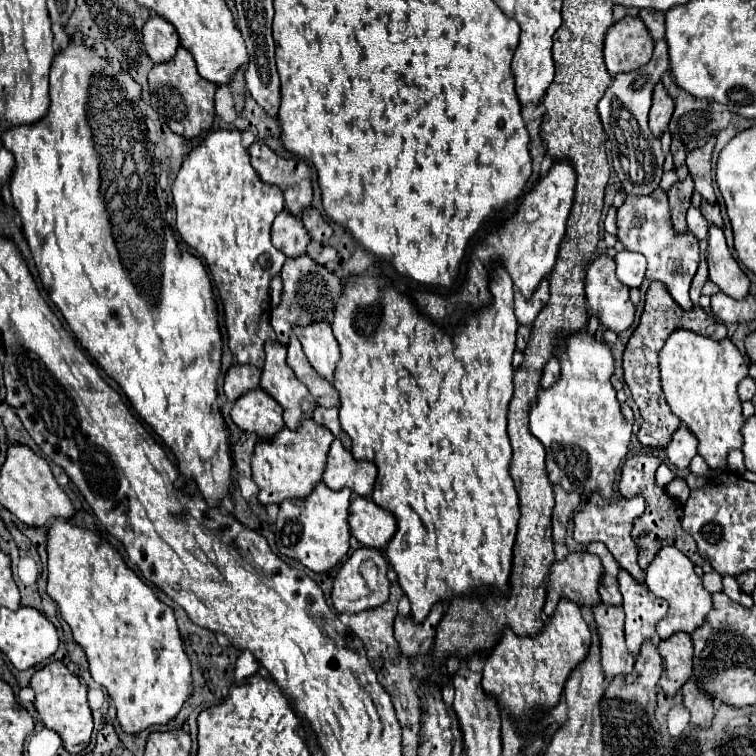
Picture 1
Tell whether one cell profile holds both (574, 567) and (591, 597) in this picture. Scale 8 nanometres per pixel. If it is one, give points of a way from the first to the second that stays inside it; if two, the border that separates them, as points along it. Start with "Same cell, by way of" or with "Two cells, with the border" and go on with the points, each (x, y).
Same cell, by way of (578, 582)

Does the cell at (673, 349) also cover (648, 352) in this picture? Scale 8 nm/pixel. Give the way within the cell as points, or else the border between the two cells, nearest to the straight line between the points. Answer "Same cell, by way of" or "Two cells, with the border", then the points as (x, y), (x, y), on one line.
Two cells, with the border (668, 405), (661, 387), (659, 369), (660, 350), (664, 347), (668, 336), (676, 330), (690, 329), (712, 340), (722, 341), (727, 337)

